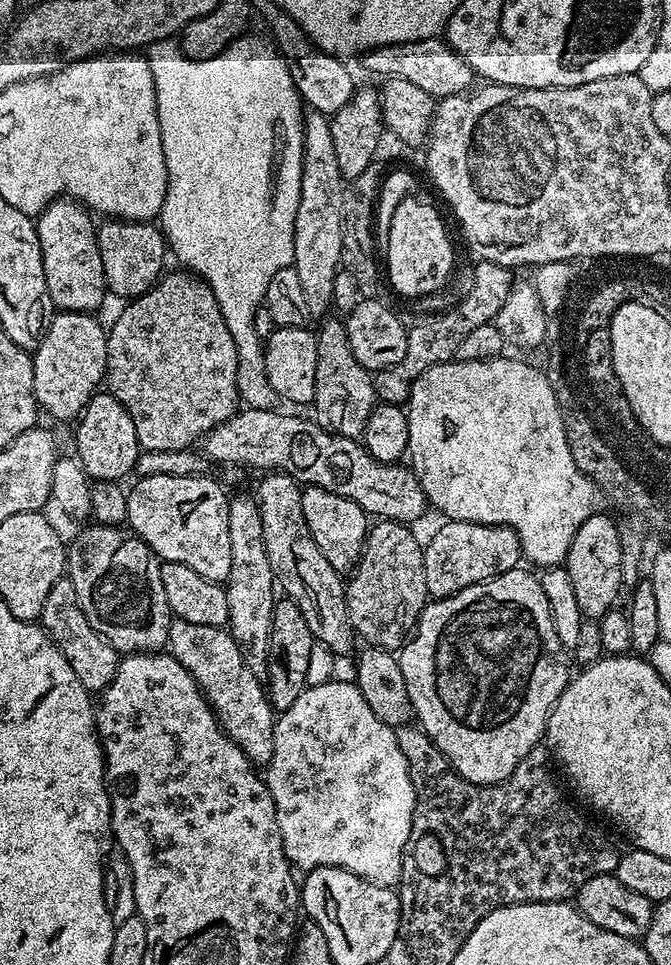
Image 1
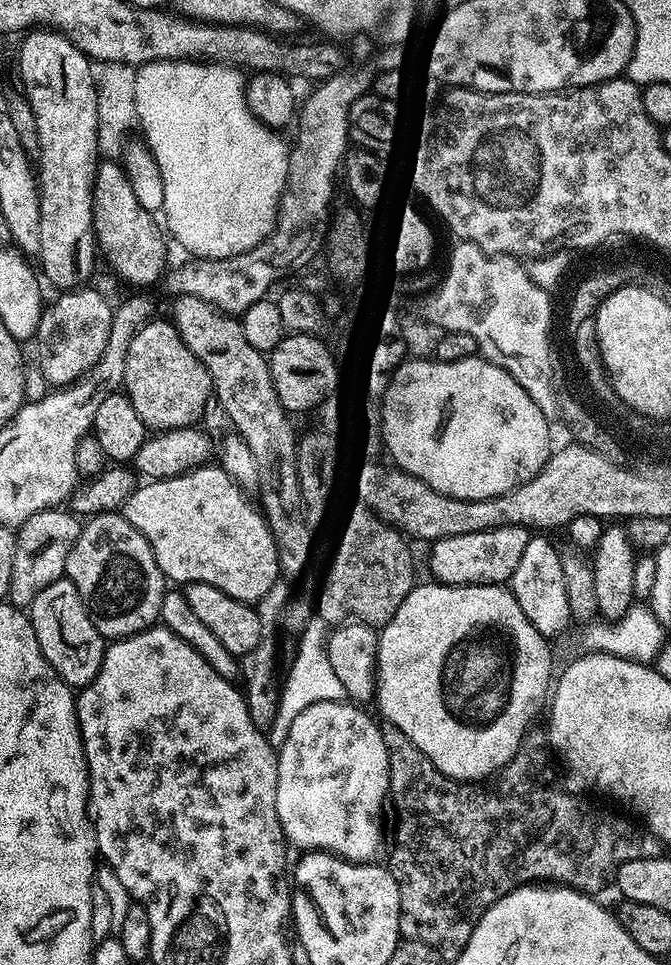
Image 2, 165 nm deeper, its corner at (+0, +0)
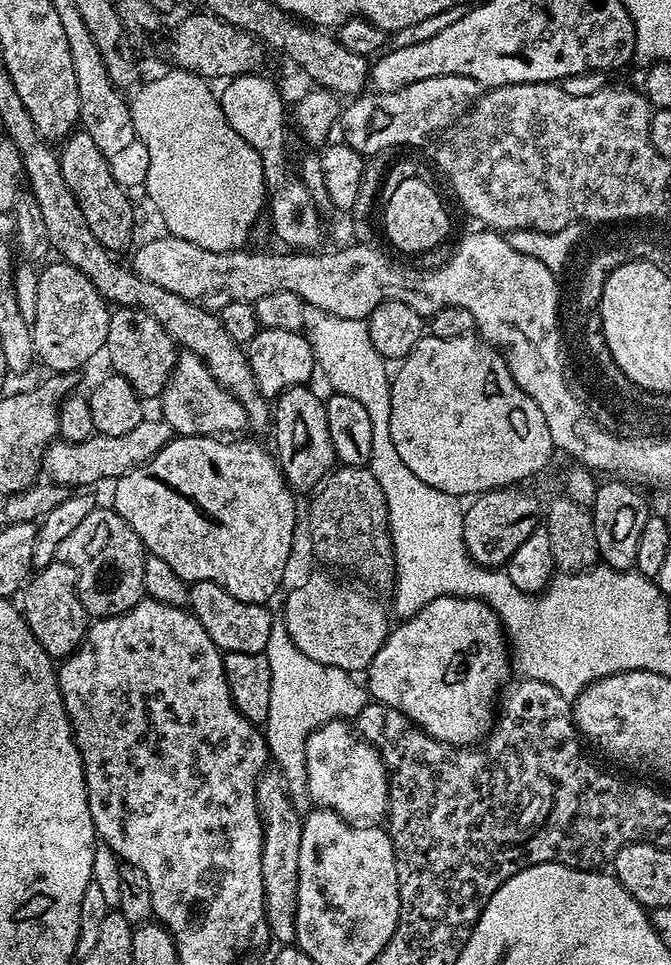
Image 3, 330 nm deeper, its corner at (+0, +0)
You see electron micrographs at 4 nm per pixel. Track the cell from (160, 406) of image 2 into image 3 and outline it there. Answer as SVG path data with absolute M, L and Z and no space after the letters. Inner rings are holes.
M117 307L108 317L106 357L112 363L111 371L126 378L142 398L159 397L164 391L176 365L178 345L172 335L152 316L135 308Z

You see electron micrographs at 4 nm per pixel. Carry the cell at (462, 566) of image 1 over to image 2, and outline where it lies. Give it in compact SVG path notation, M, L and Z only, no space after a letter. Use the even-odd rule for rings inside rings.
M502 526L494 530L482 530L478 534L442 538L431 545L432 557L428 564L436 575L433 577L441 584L504 584L511 581L526 550L529 535L529 529Z

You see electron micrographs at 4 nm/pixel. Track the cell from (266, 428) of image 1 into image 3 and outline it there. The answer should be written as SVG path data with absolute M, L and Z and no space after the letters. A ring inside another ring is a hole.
M146 418L129 430L117 436L99 434L86 438L86 442L66 442L57 439L44 451L43 471L48 472L47 479L54 484L63 484L72 490L84 490L87 484L96 484L99 480L115 481L130 470L142 466L154 454L158 454L174 438L174 433L163 418Z

